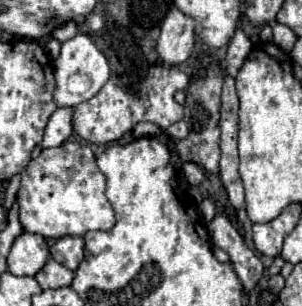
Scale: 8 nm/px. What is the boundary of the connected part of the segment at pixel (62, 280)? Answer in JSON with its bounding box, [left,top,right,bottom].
[34,259,74,289]

